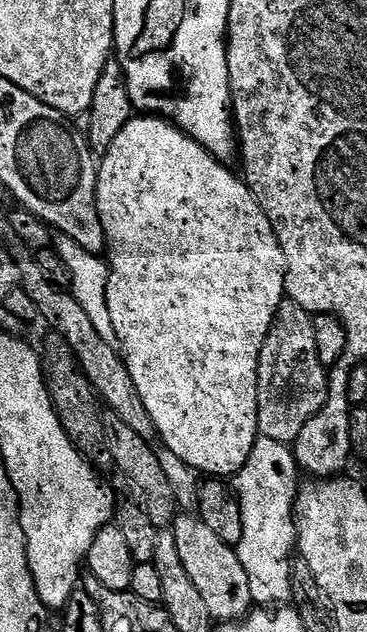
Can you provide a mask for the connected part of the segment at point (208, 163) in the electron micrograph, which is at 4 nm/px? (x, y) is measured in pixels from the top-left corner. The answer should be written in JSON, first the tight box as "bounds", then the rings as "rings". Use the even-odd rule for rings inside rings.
{"bounds":[96,114,288,478],"rings":[[[136,114],[126,126],[122,126],[118,138],[110,142],[107,152],[103,153],[96,173],[96,209],[102,222],[106,259],[110,269],[108,273],[108,301],[110,302],[110,318],[114,321],[114,332],[119,351],[130,370],[130,378],[134,378],[134,386],[138,386],[138,398],[142,398],[142,406],[150,413],[156,427],[156,436],[163,447],[168,448],[182,462],[186,462],[197,473],[208,478],[235,477],[242,466],[246,466],[246,458],[250,458],[250,450],[256,437],[260,435],[258,426],[258,366],[260,351],[268,336],[272,324],[276,321],[276,312],[286,299],[284,283],[288,267],[282,254],[282,246],[266,218],[266,214],[258,206],[254,194],[239,175],[228,169],[227,163],[213,158],[194,138],[187,136],[181,128],[170,120],[151,114]]]}

